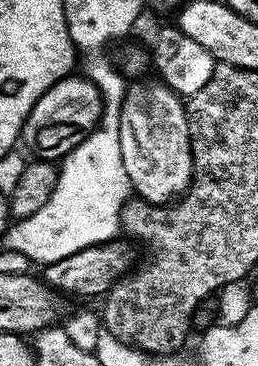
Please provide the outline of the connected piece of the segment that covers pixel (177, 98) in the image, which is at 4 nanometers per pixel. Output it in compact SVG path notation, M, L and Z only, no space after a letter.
M133 81L124 91L124 109L120 112L122 164L126 164L126 176L130 176L130 184L139 197L145 202L168 204L179 198L192 182L192 141L188 112L181 95L174 93L163 82L140 81Z

